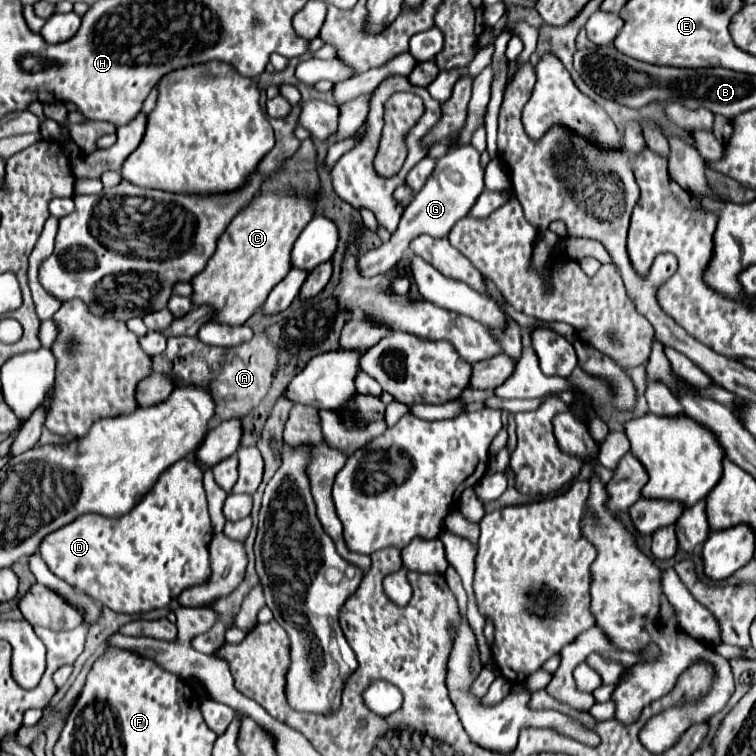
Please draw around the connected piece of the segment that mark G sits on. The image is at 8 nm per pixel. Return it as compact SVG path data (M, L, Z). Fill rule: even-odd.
M472 145L454 147L442 159L436 161L432 175L428 177L426 185L414 195L412 203L404 209L402 219L388 239L378 249L366 251L358 263L362 275L380 275L386 273L394 263L398 263L410 247L410 241L422 233L432 237L448 237L448 231L454 223L468 215L470 207L478 199L484 189L484 169L480 167L480 153Z

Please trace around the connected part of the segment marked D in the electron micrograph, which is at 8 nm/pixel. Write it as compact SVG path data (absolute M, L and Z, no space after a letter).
M184 457L158 477L156 485L128 515L120 519L80 515L76 523L68 523L68 527L62 527L44 539L40 545L40 557L46 561L54 575L88 593L100 605L116 613L146 613L170 605L170 601L176 599L184 589L202 585L210 579L212 569L208 543L212 541L212 535L206 493L202 487L202 469L194 457Z

